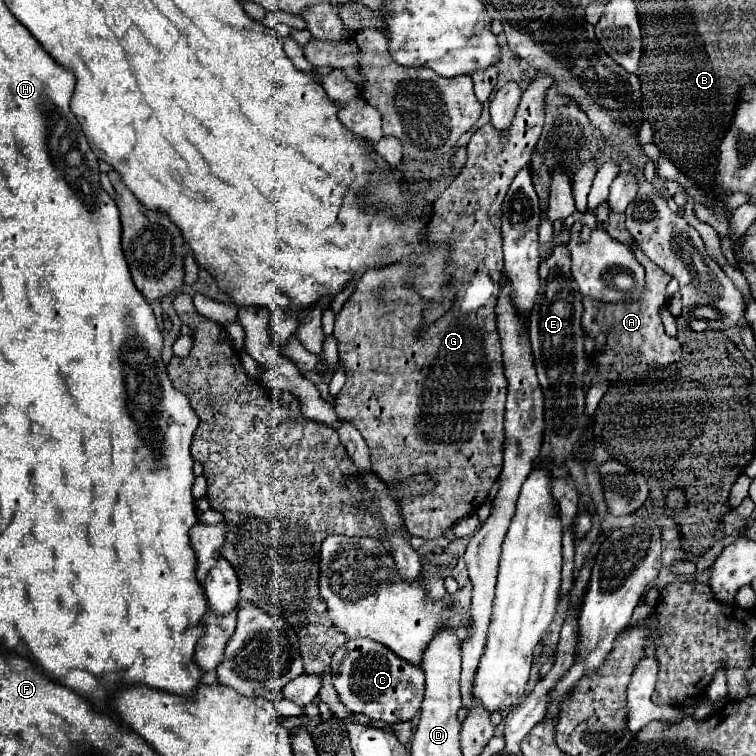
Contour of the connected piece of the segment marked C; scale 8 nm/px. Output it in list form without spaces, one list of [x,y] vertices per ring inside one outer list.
[[[346,639],[346,643],[336,649],[332,657],[332,685],[340,701],[346,705],[350,713],[362,713],[372,721],[384,721],[384,723],[398,723],[398,721],[414,719],[416,713],[420,711],[422,693],[424,693],[422,669],[402,661],[400,657],[394,657],[390,649],[370,639]]]

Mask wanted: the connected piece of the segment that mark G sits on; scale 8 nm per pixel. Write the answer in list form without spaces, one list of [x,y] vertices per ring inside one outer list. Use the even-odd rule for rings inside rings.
[[[536,71],[528,89],[522,93],[512,127],[506,133],[498,133],[492,125],[480,127],[468,143],[468,159],[460,175],[434,201],[428,223],[428,239],[430,243],[452,245],[448,263],[448,273],[452,275],[456,289],[452,309],[424,331],[418,331],[422,321],[422,301],[408,285],[404,285],[408,279],[408,265],[398,263],[364,273],[356,283],[356,291],[336,315],[334,337],[338,339],[340,363],[346,373],[346,383],[338,393],[338,403],[334,403],[338,417],[342,421],[350,421],[362,433],[372,455],[372,469],[386,483],[398,483],[418,473],[430,473],[438,481],[434,491],[422,497],[406,499],[406,505],[402,505],[404,525],[412,537],[438,539],[454,525],[454,521],[476,513],[502,471],[504,403],[508,381],[502,375],[502,349],[494,313],[502,277],[500,209],[512,179],[518,169],[528,165],[530,153],[540,139],[544,125],[544,95],[552,83],[554,79],[548,73]],[[372,291],[380,293],[384,303],[372,301]]]

